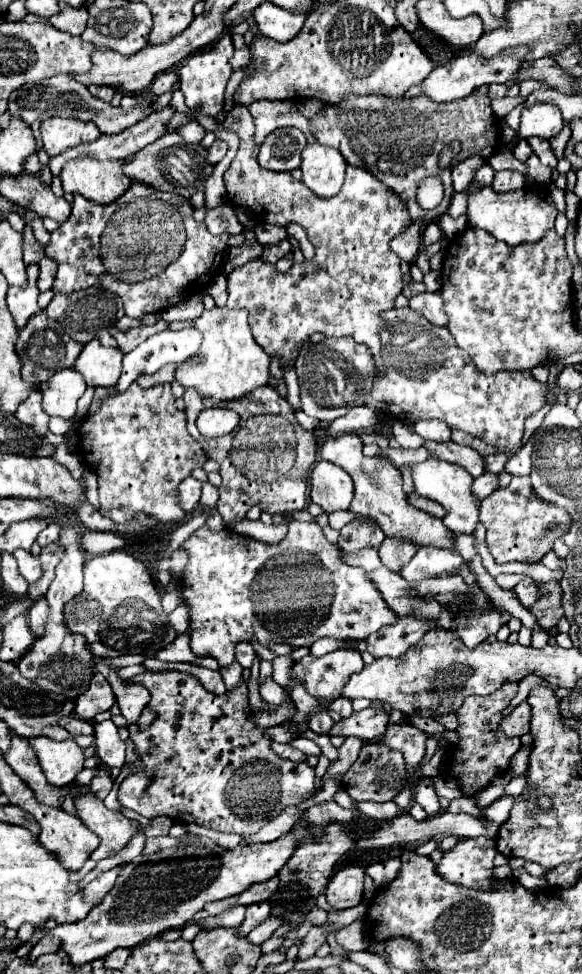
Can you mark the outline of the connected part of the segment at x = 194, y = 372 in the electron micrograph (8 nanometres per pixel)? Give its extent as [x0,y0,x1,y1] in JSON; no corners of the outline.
[178,308,270,400]

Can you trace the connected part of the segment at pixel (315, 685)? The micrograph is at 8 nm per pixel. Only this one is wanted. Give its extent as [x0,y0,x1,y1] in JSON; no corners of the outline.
[292,648,364,700]

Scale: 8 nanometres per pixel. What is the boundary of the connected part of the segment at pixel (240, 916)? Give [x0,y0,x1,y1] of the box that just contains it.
[202,908,246,930]

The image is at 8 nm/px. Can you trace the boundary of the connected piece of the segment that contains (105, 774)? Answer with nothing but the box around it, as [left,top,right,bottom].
[88,768,112,800]

